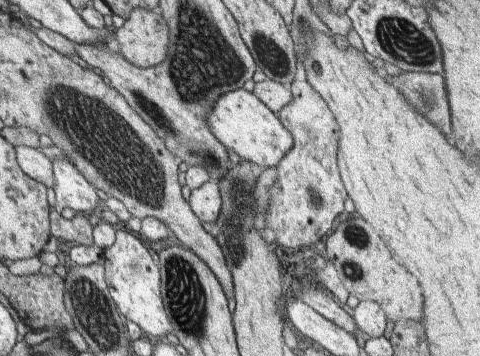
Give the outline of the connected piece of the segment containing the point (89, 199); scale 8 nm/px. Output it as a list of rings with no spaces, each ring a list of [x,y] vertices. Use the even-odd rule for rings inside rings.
[[[68,159],[53,160],[55,175],[55,209],[58,212],[68,207],[76,213],[94,213],[100,203],[96,188],[78,171],[78,168]]]

